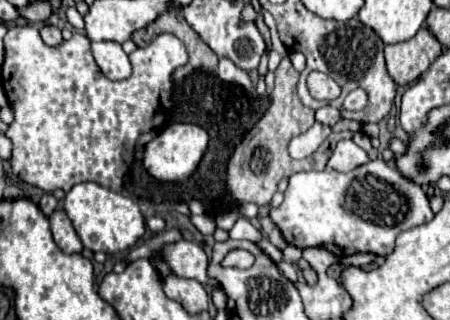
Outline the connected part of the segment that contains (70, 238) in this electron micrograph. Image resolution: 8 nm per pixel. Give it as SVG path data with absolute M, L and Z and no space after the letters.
M54 210L48 220L50 220L54 242L58 244L58 248L62 252L80 252L82 250L82 242L64 210Z

